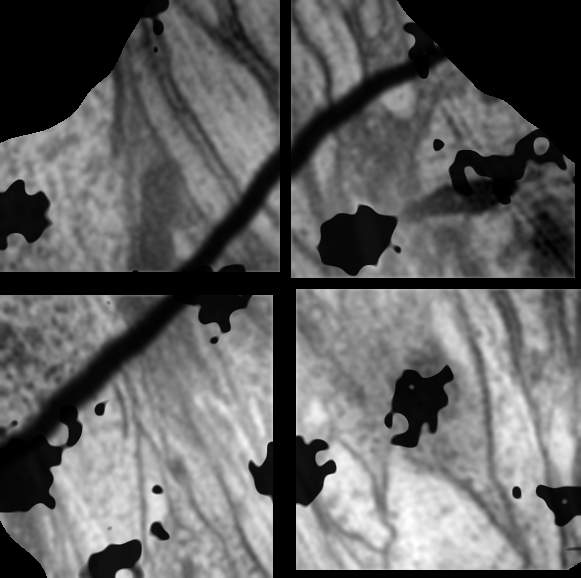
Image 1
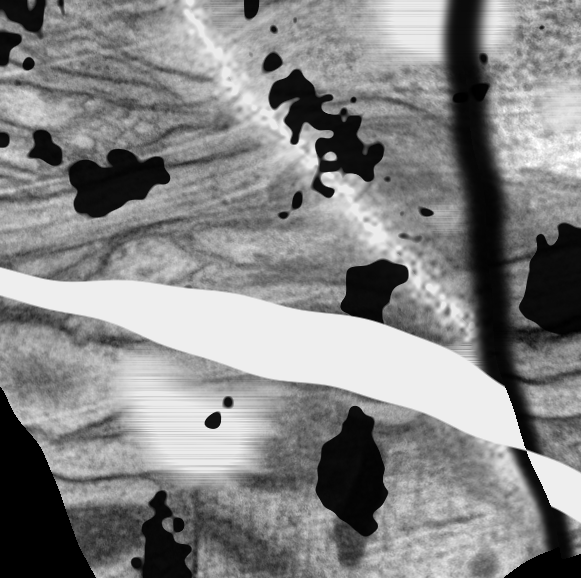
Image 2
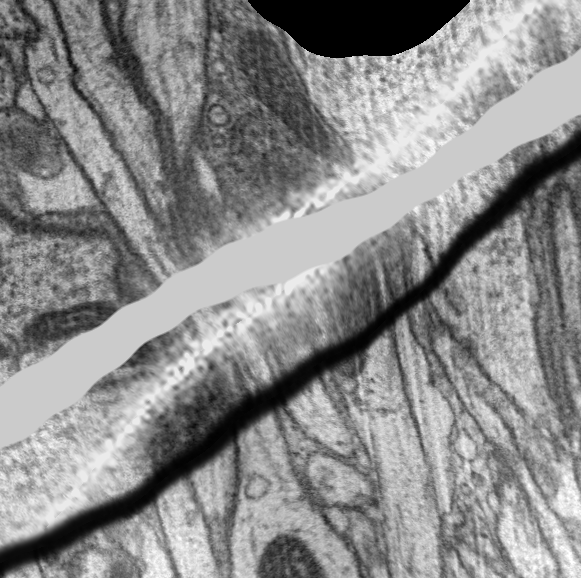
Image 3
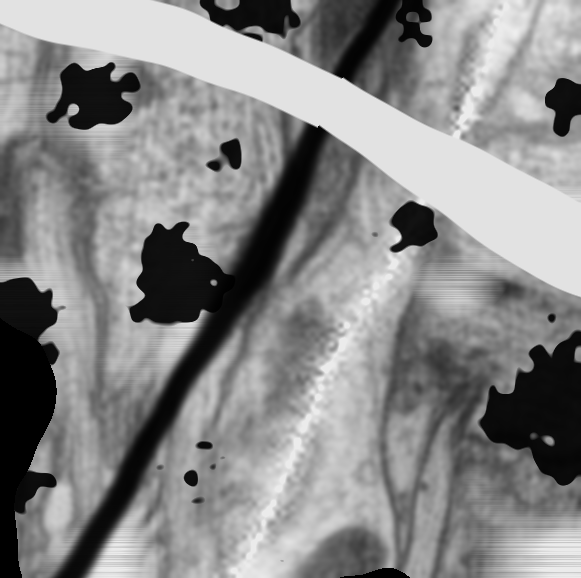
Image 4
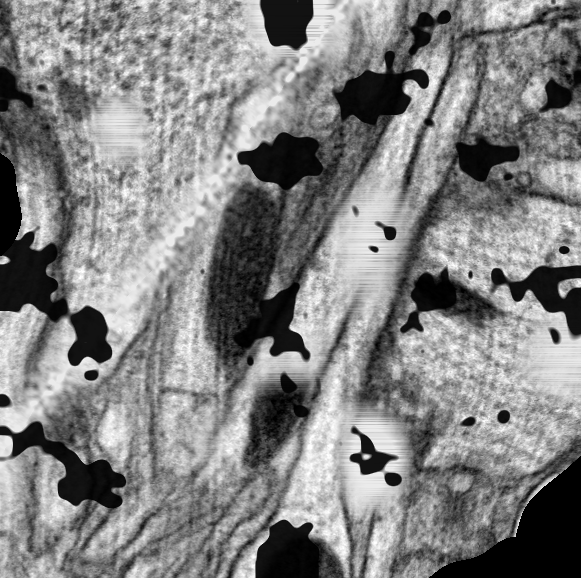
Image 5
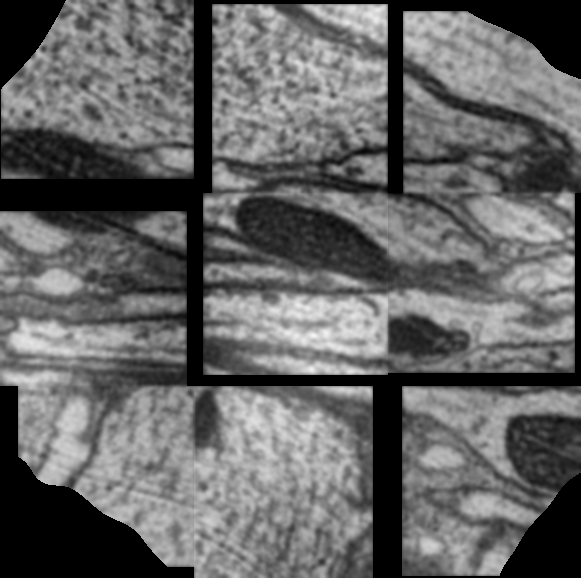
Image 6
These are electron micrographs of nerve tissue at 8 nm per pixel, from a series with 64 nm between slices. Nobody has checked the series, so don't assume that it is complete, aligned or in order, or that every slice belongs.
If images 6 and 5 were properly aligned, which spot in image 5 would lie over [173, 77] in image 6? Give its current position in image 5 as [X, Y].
[182, 42]

